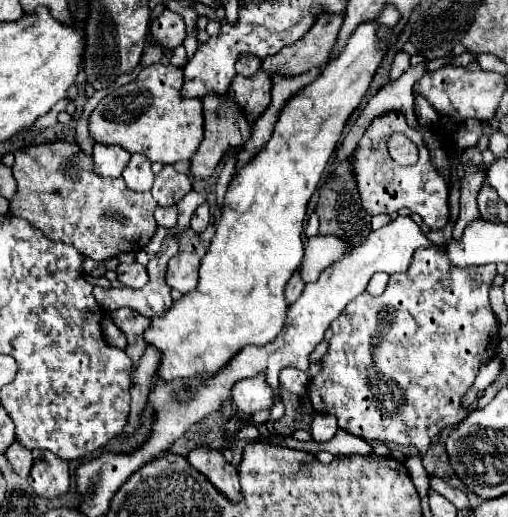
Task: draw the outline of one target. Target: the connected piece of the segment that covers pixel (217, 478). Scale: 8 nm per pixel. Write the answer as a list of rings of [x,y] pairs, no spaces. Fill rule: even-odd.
[[[198,444],[192,448],[186,456],[190,464],[200,470],[202,474],[208,476],[208,480],[228,498],[240,500],[242,498],[242,488],[236,476],[236,468],[228,464],[218,448],[210,448],[208,444]]]

